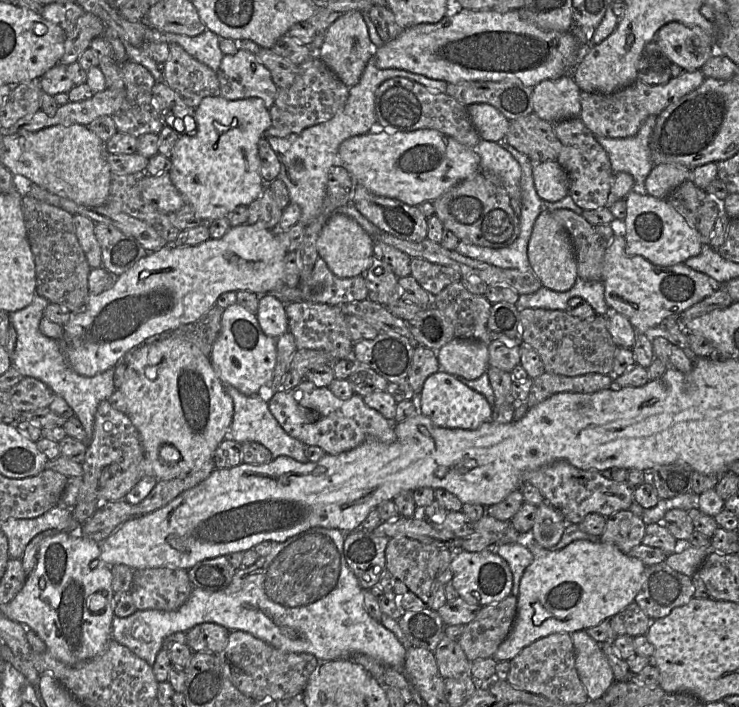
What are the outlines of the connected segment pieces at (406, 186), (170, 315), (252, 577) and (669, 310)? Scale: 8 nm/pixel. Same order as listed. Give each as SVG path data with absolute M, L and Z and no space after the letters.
M376 125L367 134L342 142L337 160L356 184L364 186L372 194L409 206L433 202L457 183L480 173L480 157L476 148L464 146L432 129L390 132Z
M249 224L231 227L222 238L210 238L197 246L179 248L166 245L150 252L116 277L110 288L97 295L89 293L85 309L72 313L68 322L62 326L67 361L77 374L92 377L115 367L127 352L144 344L148 338L197 321L216 305L223 293L247 291L265 295L276 291L285 285L286 253L278 232Z
M315 527L284 542L277 542L268 555L259 557L251 566L237 569L231 583L223 590L194 588L188 600L174 611L137 610L128 617L114 615L112 639L126 646L152 667L167 636L175 632L187 632L196 625L209 622L219 624L229 631L248 632L283 651L312 654L320 662L346 659L352 654L363 653L404 673L407 649L390 630L366 611L363 588L344 556L345 536L338 529Z
M617 235L604 255L602 283L610 309L626 316L639 334L659 326L671 315L680 315L722 286L706 274L687 267L685 263L657 266L640 255L628 255L625 238Z

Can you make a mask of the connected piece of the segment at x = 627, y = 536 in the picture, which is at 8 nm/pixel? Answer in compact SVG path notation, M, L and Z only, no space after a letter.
M630 510L618 511L606 518L600 541L613 544L627 554L633 547L642 544L646 526L642 518Z

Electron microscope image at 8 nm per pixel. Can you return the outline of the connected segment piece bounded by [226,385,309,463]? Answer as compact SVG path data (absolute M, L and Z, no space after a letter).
M226 385L226 391L231 397L234 405L229 437L241 444L246 441L258 442L270 450L275 458L279 456L288 456L301 463L309 462L305 455L306 445L285 432L270 412L266 401L258 395L246 396L230 385Z

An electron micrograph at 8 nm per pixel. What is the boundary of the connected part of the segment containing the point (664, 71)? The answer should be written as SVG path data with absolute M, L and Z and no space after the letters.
M653 39L645 45L637 63L637 81L649 85L667 83L671 78L672 61Z

